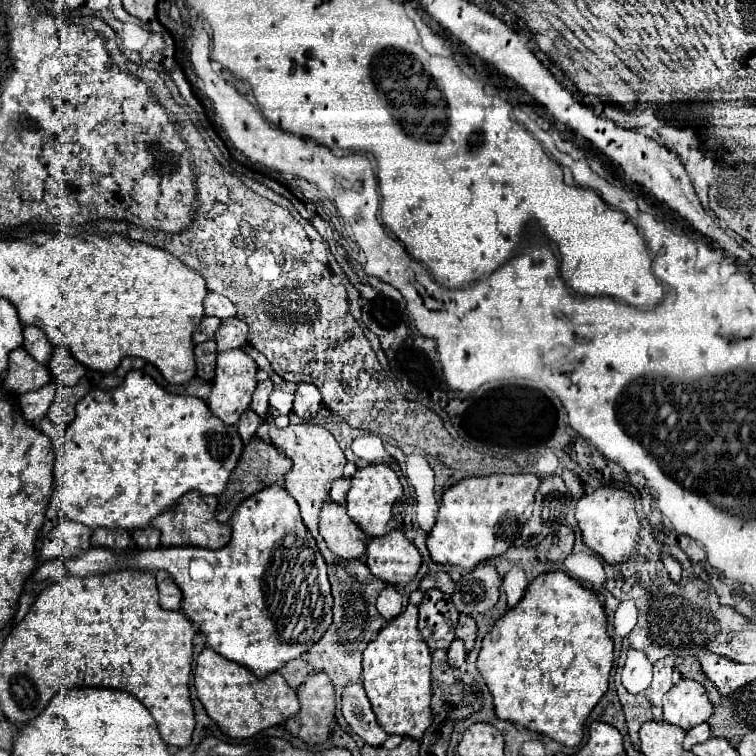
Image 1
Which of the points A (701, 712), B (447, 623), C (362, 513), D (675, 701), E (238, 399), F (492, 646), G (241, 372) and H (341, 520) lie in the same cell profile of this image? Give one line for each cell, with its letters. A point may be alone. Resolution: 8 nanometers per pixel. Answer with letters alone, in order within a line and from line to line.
A D
B
C
E G
F
H

